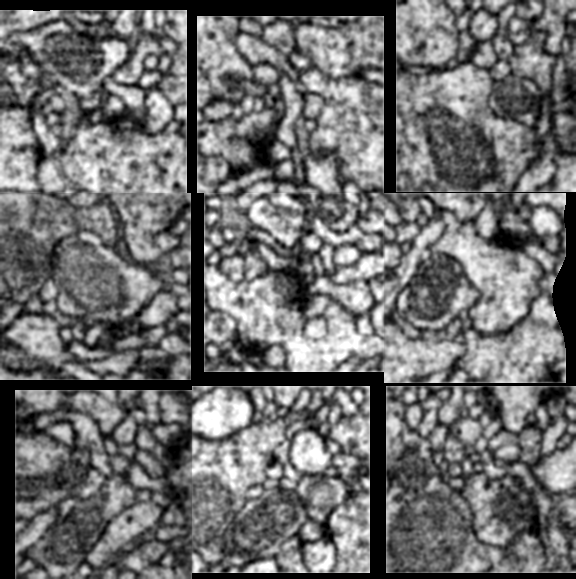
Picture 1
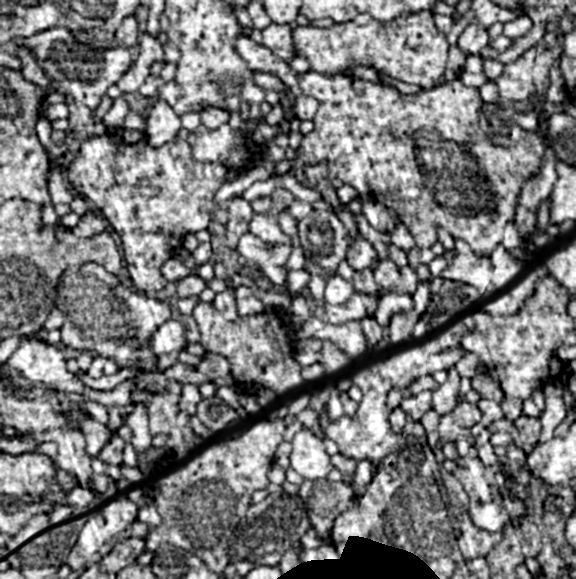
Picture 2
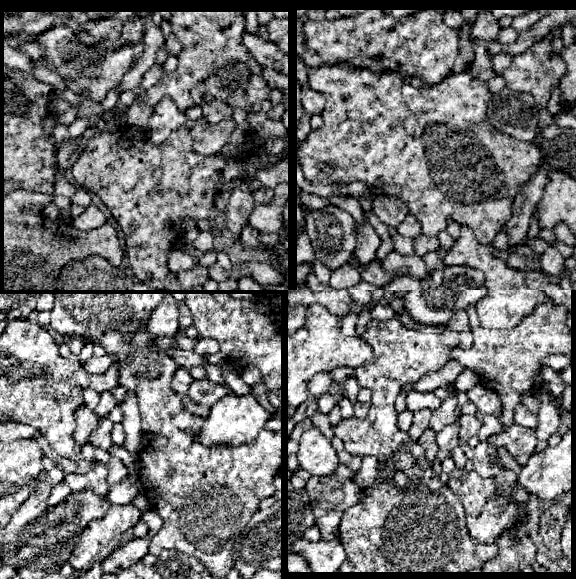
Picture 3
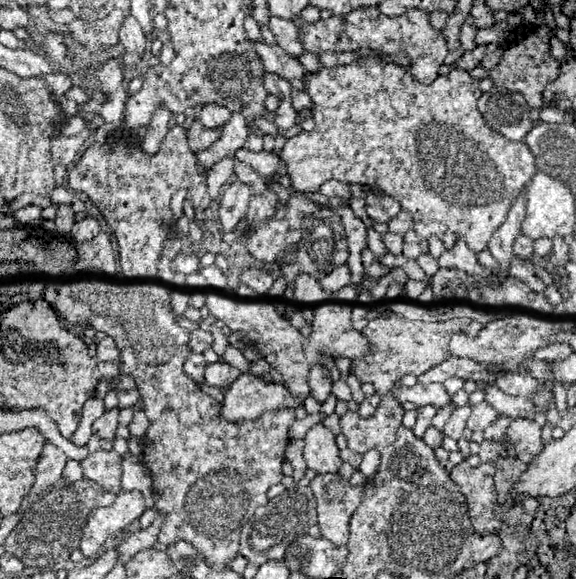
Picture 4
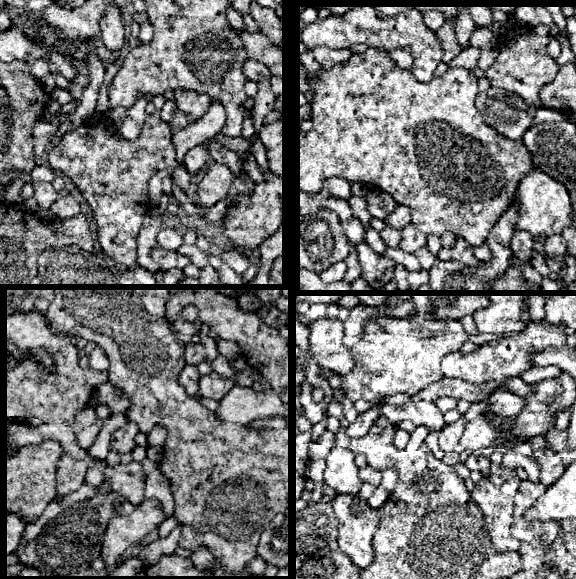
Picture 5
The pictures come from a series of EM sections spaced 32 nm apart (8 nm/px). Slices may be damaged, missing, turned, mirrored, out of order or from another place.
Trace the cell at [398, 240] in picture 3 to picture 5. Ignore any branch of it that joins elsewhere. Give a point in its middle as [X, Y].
[392, 237]

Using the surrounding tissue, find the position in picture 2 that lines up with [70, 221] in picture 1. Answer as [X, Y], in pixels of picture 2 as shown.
[73, 249]

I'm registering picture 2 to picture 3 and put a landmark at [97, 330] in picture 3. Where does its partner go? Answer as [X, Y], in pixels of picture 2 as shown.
[107, 348]

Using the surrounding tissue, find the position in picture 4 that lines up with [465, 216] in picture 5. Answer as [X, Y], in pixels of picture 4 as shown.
[467, 221]

